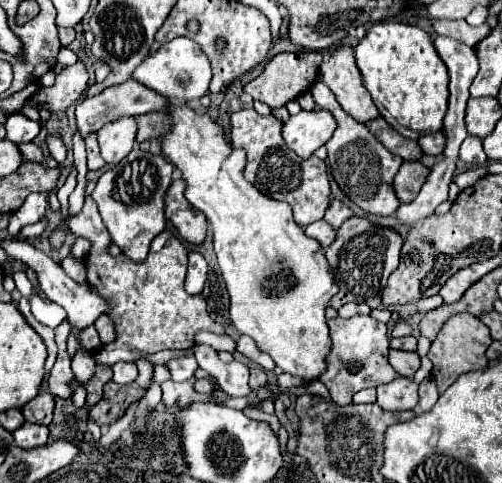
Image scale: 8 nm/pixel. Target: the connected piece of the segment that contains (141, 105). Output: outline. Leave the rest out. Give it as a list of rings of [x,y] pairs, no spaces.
[[[127,80],[123,84],[115,84],[115,86],[105,88],[101,94],[83,98],[77,104],[75,120],[77,120],[77,130],[79,130],[81,138],[87,138],[91,132],[101,130],[101,126],[105,126],[105,124],[109,124],[109,122],[113,122],[117,118],[135,116],[135,114],[147,114],[147,112],[153,112],[153,110],[167,112],[167,108],[169,108],[169,100],[165,96],[159,96],[157,92],[145,88],[143,84],[139,84],[135,80]]]

